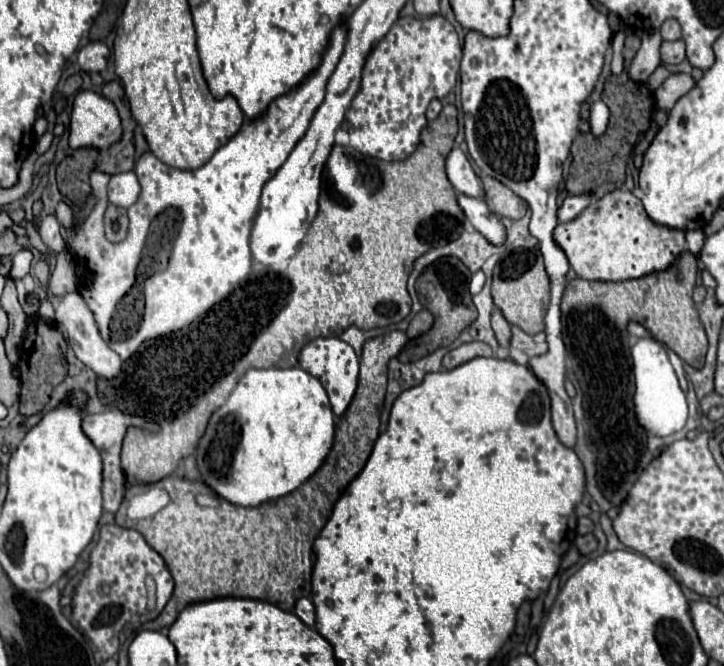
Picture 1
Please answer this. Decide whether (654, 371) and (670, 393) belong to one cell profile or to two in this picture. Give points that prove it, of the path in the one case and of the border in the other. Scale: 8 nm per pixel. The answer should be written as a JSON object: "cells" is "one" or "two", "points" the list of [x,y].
{"cells":"one","points":[[660,382]]}

